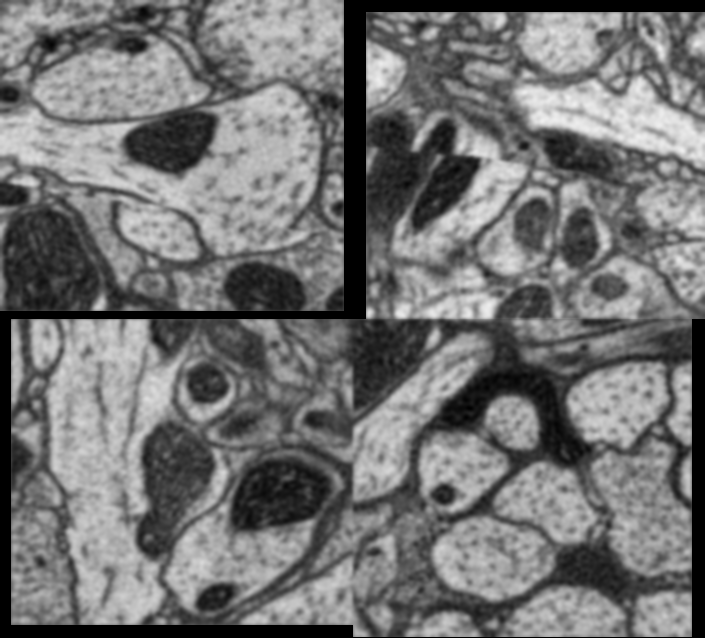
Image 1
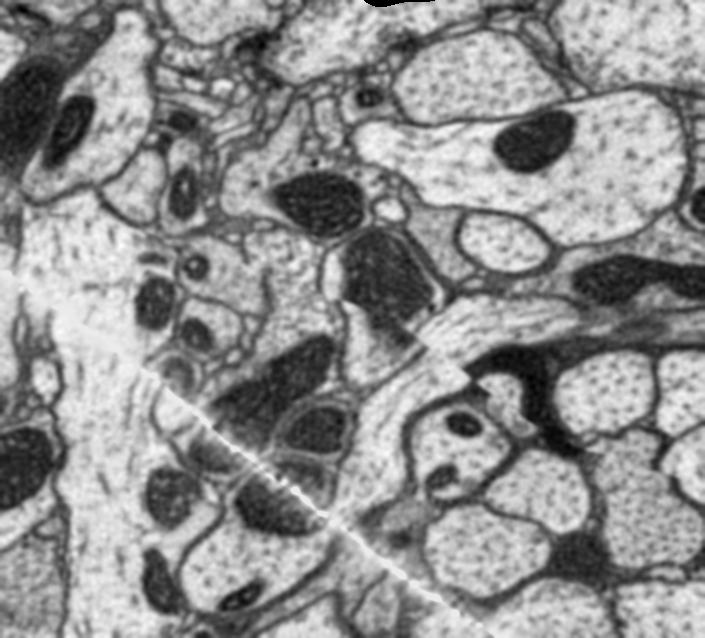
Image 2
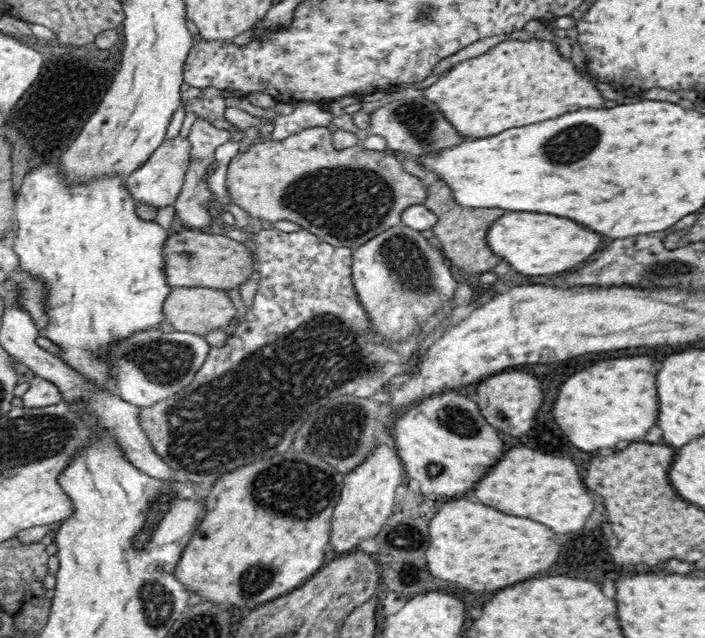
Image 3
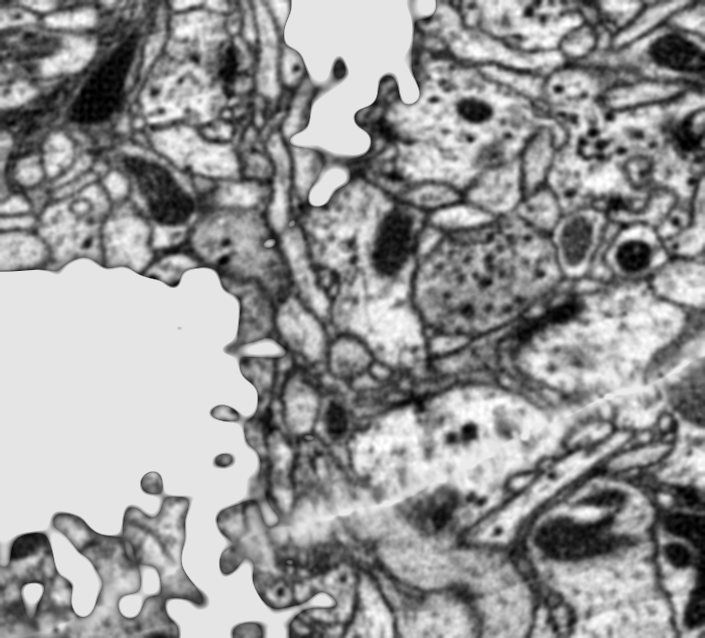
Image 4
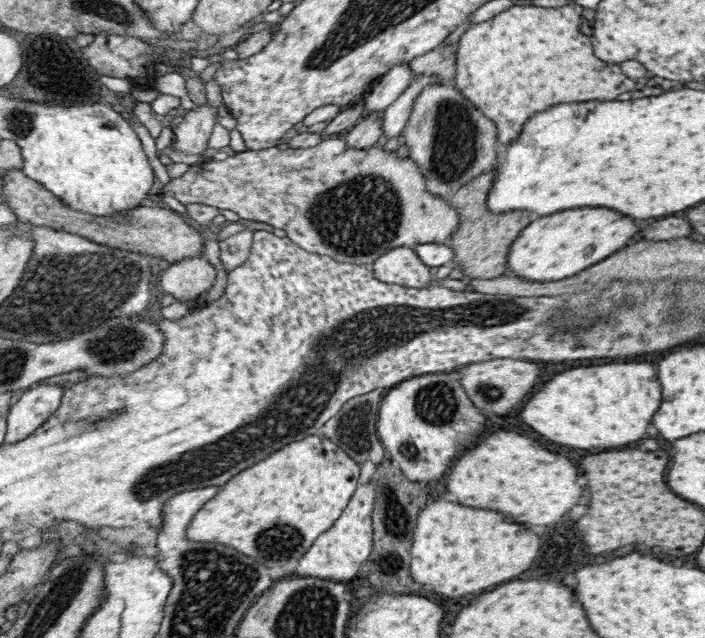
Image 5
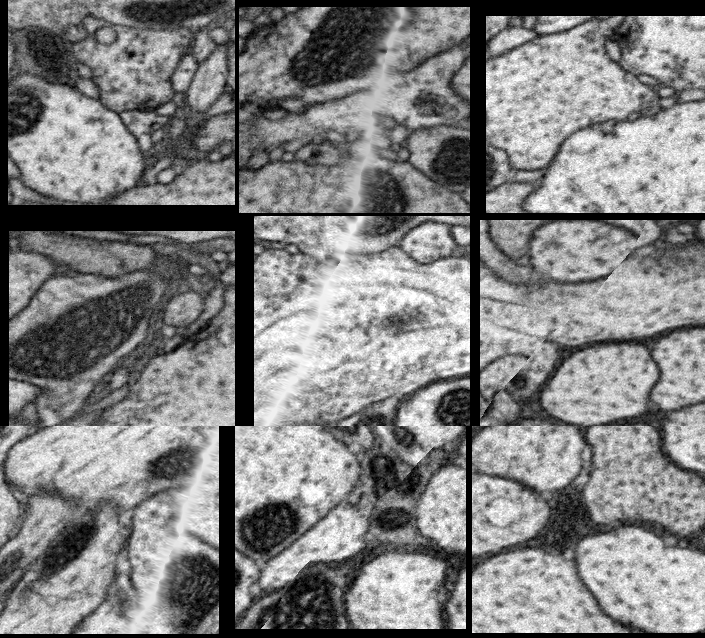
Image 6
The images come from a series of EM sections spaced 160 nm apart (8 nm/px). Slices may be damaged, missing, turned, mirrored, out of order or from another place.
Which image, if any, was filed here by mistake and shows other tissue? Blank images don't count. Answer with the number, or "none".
4

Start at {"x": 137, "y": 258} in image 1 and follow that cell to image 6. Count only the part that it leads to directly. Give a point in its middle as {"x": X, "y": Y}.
{"x": 510, "y": 224}

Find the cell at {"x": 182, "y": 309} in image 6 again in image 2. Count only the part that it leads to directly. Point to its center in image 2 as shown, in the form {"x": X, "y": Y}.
{"x": 209, "y": 331}

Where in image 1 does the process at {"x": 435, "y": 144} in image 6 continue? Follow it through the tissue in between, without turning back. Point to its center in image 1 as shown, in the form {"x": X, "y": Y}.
{"x": 5, "y": 96}

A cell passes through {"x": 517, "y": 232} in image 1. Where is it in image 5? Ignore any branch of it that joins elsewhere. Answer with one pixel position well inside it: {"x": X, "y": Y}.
{"x": 191, "y": 138}

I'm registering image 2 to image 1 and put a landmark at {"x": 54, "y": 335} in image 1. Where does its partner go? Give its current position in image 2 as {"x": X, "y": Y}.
{"x": 47, "y": 359}

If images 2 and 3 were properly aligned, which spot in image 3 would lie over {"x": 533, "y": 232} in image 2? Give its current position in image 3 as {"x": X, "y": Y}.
{"x": 559, "y": 231}

